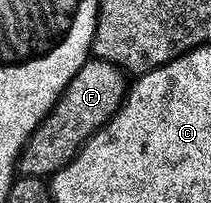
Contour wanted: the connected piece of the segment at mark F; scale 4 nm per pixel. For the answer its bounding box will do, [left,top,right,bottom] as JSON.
[18,57,127,178]

